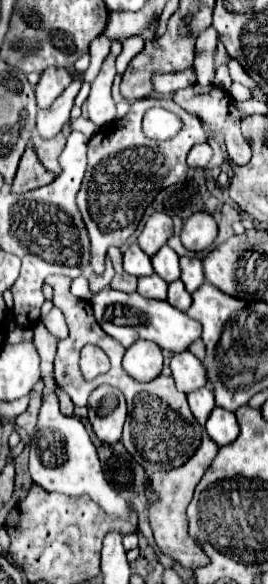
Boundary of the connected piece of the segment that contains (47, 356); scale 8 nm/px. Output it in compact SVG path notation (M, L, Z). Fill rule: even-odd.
M34 328L34 346L40 354L40 370L42 370L42 380L44 380L43 394L52 394L57 388L54 378L52 378L56 342L58 340L46 328Z

